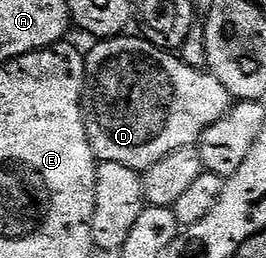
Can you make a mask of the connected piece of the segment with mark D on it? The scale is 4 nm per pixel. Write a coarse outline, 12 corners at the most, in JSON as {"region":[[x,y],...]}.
{"region":[[144,36],[85,54],[98,163],[144,172],[235,99]]}

